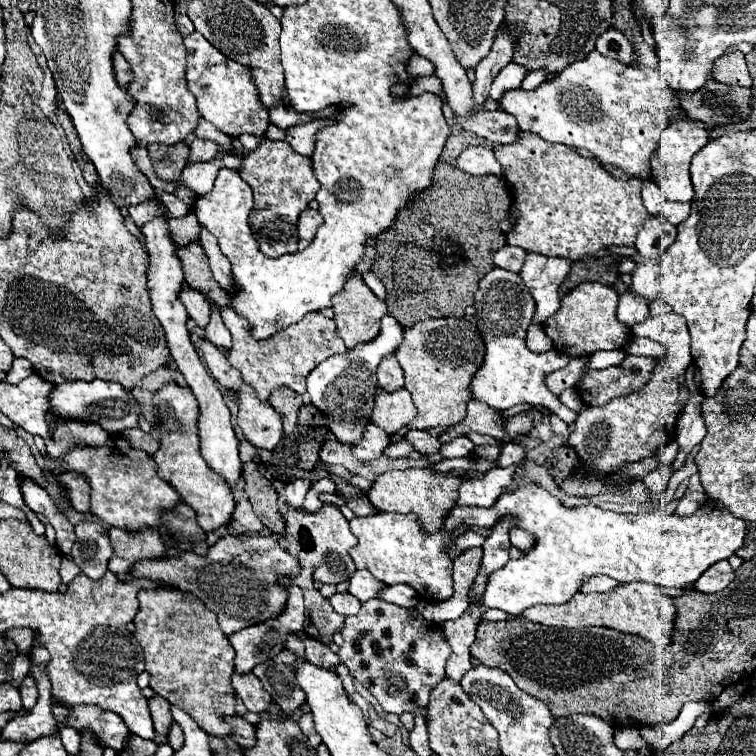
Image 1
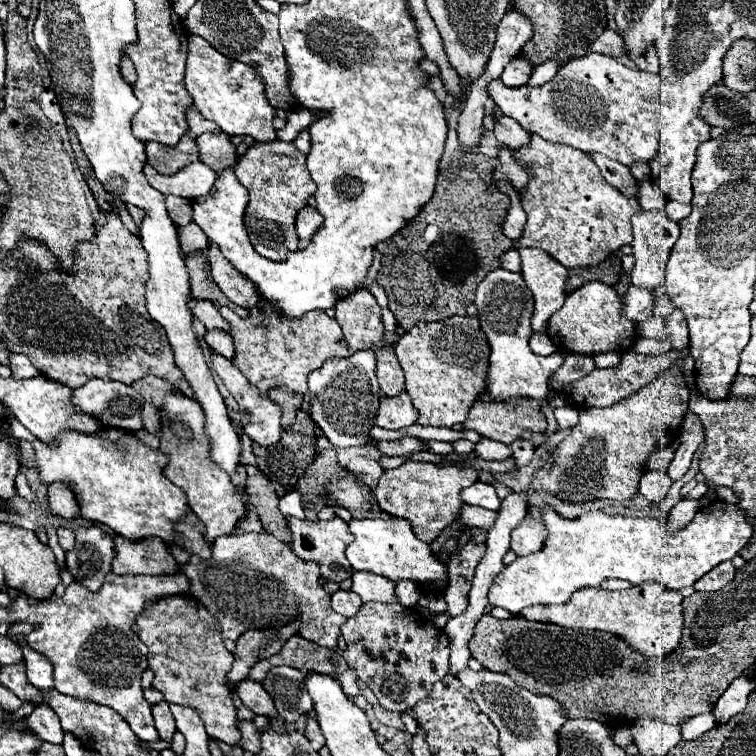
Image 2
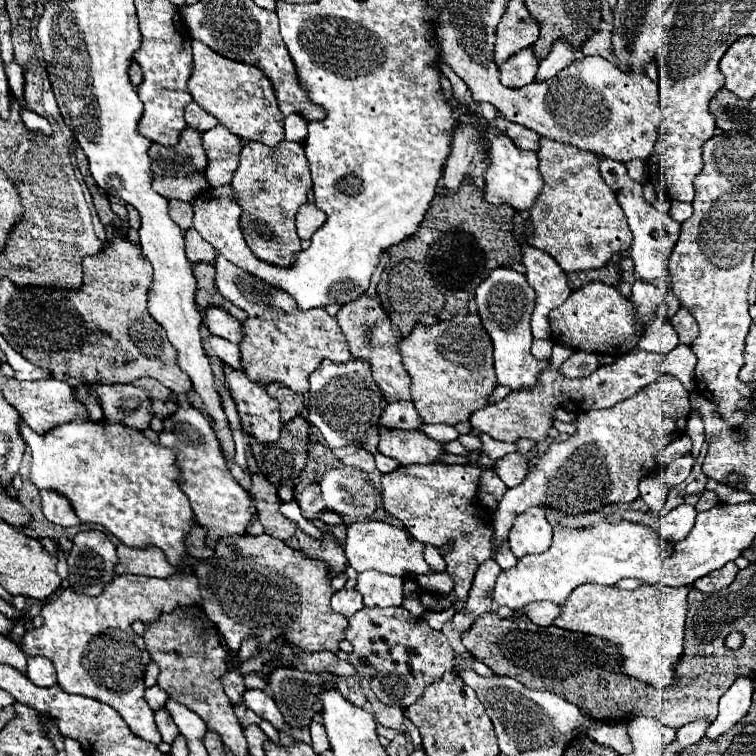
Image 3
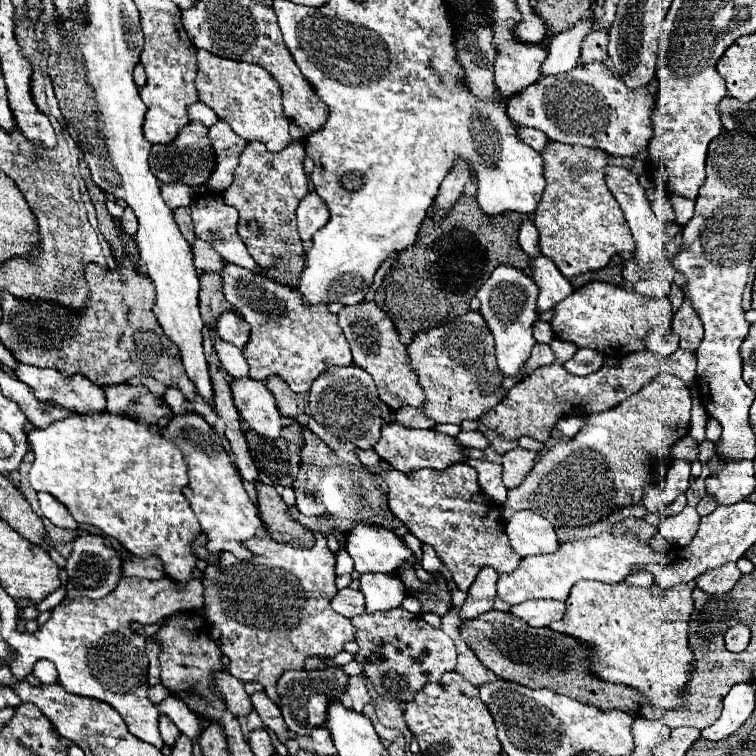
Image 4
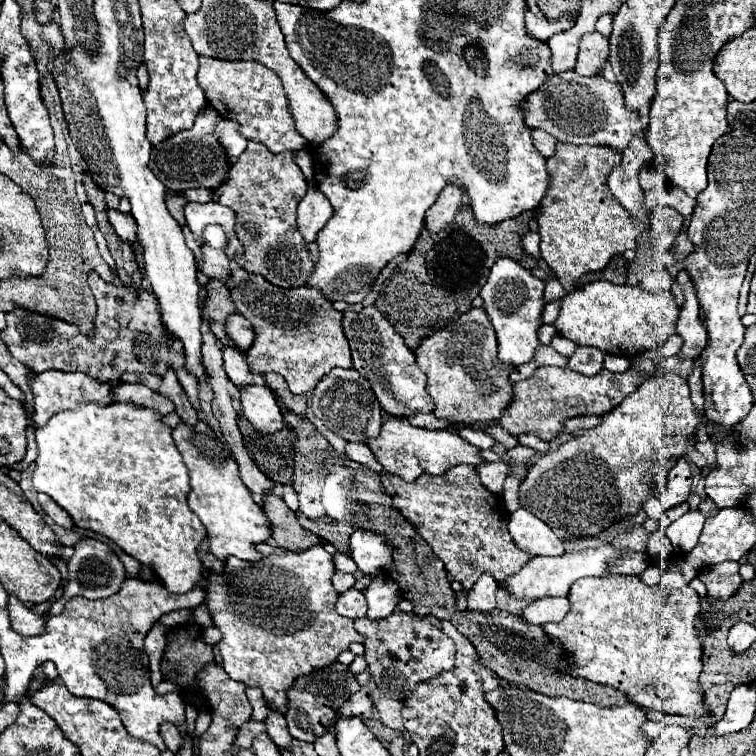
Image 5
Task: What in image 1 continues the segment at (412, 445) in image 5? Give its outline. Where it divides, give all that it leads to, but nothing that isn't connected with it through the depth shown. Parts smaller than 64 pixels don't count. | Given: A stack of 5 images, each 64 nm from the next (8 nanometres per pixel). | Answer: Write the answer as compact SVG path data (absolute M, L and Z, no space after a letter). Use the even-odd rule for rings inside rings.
M400 440L400 442L386 448L388 458L408 458L410 452L412 452L412 446L406 440Z

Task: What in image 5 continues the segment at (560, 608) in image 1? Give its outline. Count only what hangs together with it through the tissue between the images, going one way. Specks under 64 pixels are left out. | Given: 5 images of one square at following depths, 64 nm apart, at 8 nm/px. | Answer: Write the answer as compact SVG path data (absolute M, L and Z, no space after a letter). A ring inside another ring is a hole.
M638 576L580 578L572 584L568 600L570 612L566 618L558 624L544 624L544 630L550 638L560 640L570 654L572 676L614 686L642 708L688 716L704 716L708 712L704 692L698 684L698 674L702 672L702 648L694 628L694 618L700 612L700 596L692 588L666 590L660 586L644 586Z

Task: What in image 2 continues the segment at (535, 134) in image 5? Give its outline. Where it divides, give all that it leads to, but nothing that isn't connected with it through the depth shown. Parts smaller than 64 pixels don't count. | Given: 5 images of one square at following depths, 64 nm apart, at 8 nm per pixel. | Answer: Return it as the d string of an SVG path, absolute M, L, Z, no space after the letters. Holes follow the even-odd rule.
M494 116L494 120L496 122L492 128L492 134L498 140L498 144L506 144L512 150L516 150L530 142L530 134L516 120L512 120L508 116Z

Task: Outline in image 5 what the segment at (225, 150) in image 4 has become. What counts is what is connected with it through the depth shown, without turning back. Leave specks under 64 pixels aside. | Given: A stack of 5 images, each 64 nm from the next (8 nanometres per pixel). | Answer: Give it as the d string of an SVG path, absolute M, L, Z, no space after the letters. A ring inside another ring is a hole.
M220 120L220 124L216 126L216 136L218 136L222 148L228 152L228 162L230 162L230 166L236 164L238 156L244 152L246 144L248 144L248 142L238 134L236 124L232 124L232 120Z

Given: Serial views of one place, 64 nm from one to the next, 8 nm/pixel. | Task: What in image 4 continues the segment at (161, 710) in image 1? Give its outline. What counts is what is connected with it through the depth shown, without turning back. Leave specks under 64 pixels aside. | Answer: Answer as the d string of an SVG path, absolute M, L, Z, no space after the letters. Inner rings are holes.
M160 716L160 734L164 738L164 744L172 748L176 738L180 736L180 730L176 728L176 724L172 720L168 720L168 716Z

